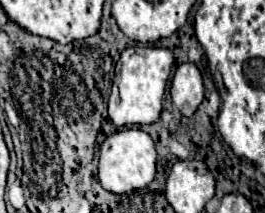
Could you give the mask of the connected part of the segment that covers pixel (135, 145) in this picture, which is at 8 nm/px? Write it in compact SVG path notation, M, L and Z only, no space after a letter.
M125 128L105 138L99 148L99 182L105 190L113 194L129 194L133 190L141 190L149 186L155 178L155 146L149 134L133 128Z

